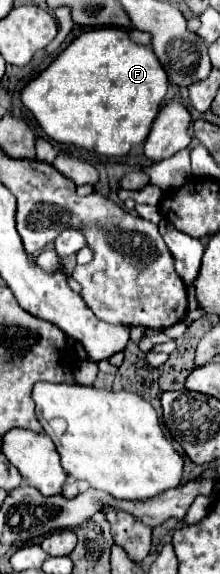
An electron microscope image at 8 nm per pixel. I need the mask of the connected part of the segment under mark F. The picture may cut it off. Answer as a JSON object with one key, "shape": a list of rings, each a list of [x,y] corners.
{"shape":[[[104,26],[82,33],[78,39],[74,39],[38,77],[24,85],[20,91],[20,101],[32,111],[42,131],[52,141],[94,151],[100,157],[120,157],[148,137],[150,125],[158,115],[166,89],[166,71],[160,67],[152,49],[130,41],[128,33],[122,28]]]}

